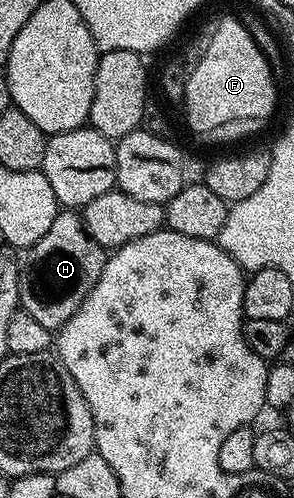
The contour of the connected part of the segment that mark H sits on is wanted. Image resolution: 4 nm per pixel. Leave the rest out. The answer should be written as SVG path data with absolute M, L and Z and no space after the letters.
M76 211L57 212L50 231L27 250L28 265L20 265L20 308L26 310L42 327L58 331L82 307L86 295L98 283L106 260L106 251L86 231L84 218Z

